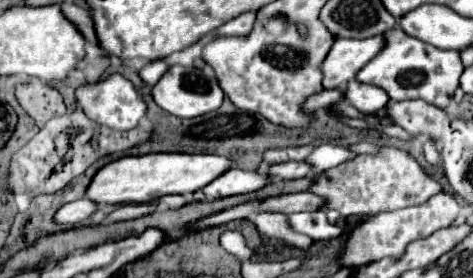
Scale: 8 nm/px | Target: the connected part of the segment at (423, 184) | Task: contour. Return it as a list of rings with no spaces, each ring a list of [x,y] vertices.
[[[380,147],[376,155],[358,155],[312,179],[314,185],[310,187],[310,191],[320,197],[326,197],[328,199],[326,209],[336,209],[342,217],[348,215],[374,217],[382,211],[420,205],[428,201],[432,195],[444,191],[444,185],[432,173],[422,169],[408,151],[394,147]]]

